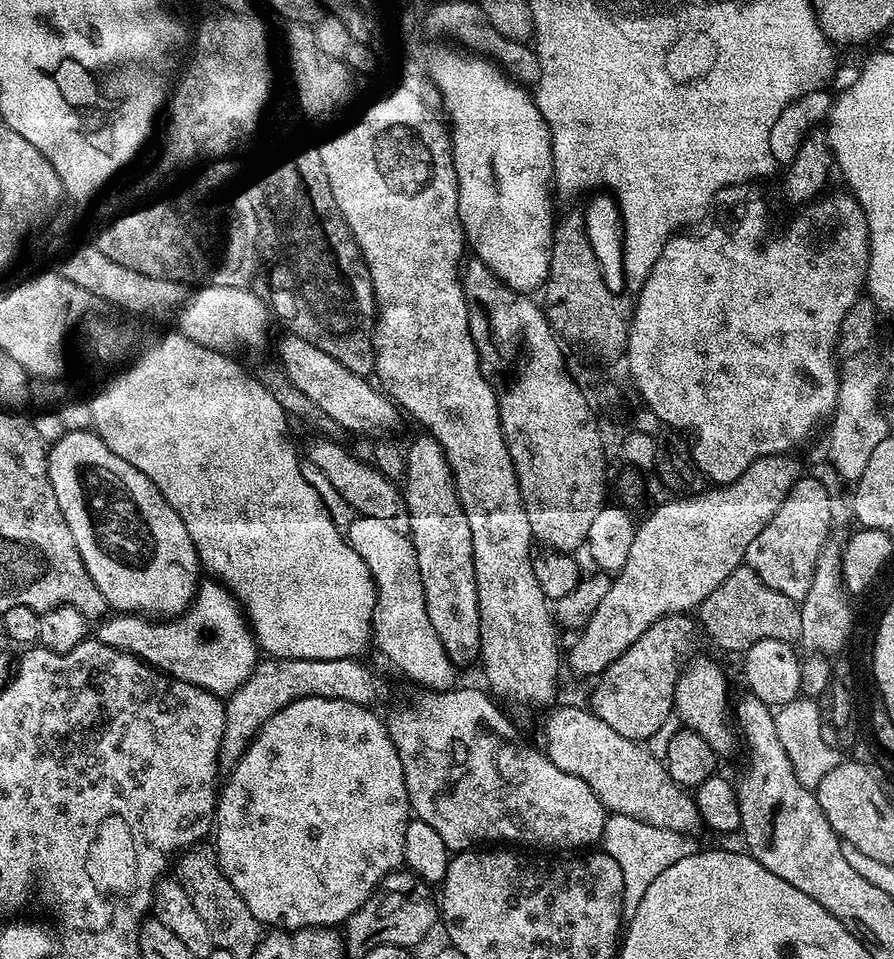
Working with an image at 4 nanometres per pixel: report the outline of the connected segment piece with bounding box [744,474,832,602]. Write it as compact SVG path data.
M807 474L801 475L797 479L796 485L788 491L788 496L778 506L778 510L774 514L774 518L770 518L770 522L758 534L758 538L754 538L754 542L750 542L750 546L744 555L747 567L754 570L754 574L758 574L758 578L762 578L762 582L766 582L766 586L770 586L770 590L778 590L778 594L786 594L786 598L795 600L797 602L806 598L806 590L810 590L810 582L814 578L814 568L818 562L818 556L822 554L822 550L829 543L828 540L828 527L832 524L832 496L828 493L828 488L820 480L815 480L812 476Z

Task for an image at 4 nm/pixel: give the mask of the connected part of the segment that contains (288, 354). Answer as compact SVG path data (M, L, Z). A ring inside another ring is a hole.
M284 334L280 340L278 364L292 385L302 390L319 409L330 414L345 433L361 432L364 436L380 436L390 431L400 420L401 413L397 405L375 383L346 370L342 362L330 358L330 354L322 354L322 350L318 350L318 346L310 346L306 338Z

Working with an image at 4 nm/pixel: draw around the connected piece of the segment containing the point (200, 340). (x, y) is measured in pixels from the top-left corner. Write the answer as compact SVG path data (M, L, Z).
M202 288L189 291L176 304L175 331L190 338L198 346L215 352L237 354L252 352L268 344L268 327L274 324L274 316L269 305L264 304L252 290L230 288Z

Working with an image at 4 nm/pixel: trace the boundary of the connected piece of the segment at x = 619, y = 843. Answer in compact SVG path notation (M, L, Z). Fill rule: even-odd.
M612 814L605 819L602 848L610 858L614 858L614 862L618 862L618 870L622 870L625 917L630 918L634 914L638 902L642 902L646 889L650 887L650 882L654 882L654 878L662 874L662 870L670 870L674 862L682 862L682 858L697 851L698 844L692 839L691 835L652 826L638 818Z

